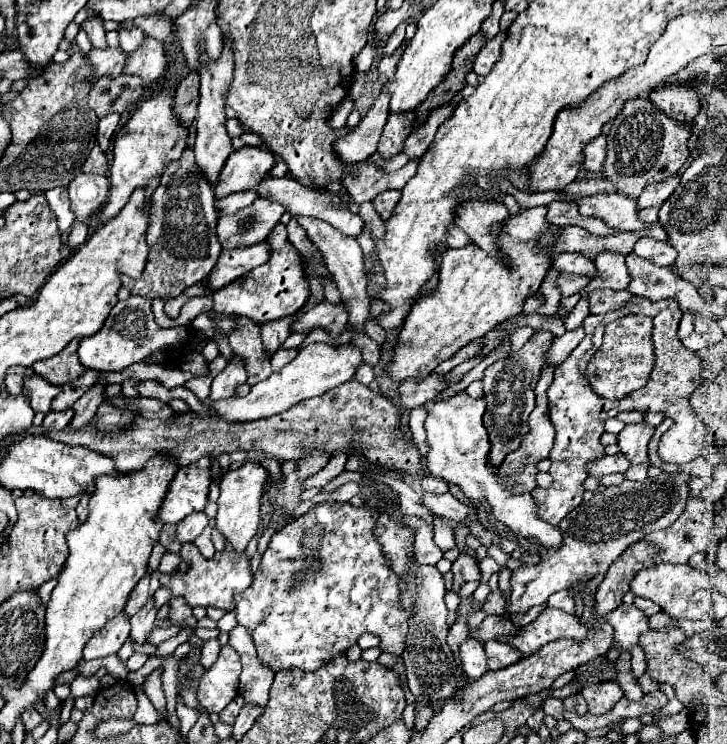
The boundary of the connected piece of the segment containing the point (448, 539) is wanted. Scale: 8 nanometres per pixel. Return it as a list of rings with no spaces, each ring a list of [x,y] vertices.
[[[435,515],[431,517],[431,525],[433,525],[433,531],[435,531],[435,543],[437,543],[443,551],[451,549],[451,547],[455,545],[455,535],[453,535],[451,525],[449,525],[445,519],[435,517]]]

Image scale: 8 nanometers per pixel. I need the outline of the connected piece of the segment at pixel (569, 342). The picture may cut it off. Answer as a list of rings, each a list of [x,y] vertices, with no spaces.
[[[579,325],[577,329],[573,331],[567,331],[565,335],[561,337],[555,337],[551,349],[549,349],[549,357],[547,357],[547,363],[551,361],[553,365],[559,365],[561,361],[565,361],[565,357],[579,345],[579,341],[583,339],[585,331],[583,331],[583,325]]]

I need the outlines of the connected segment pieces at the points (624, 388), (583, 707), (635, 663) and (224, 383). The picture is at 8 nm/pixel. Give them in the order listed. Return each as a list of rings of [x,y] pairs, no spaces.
[[[627,315],[617,321],[611,321],[605,327],[603,343],[587,363],[587,379],[605,399],[621,399],[635,389],[641,389],[653,369],[653,341],[651,341],[651,319],[643,315]]]
[[[575,693],[575,695],[567,697],[563,703],[565,703],[565,709],[567,709],[567,711],[573,711],[573,713],[577,713],[577,715],[585,715],[585,713],[587,713],[587,703],[585,703],[585,699],[581,697],[581,693]]]
[[[638,645],[631,647],[630,654],[633,674],[636,678],[640,678],[644,674],[647,667],[645,654],[642,648]]]
[[[235,355],[229,365],[213,379],[211,383],[211,395],[209,399],[211,401],[219,401],[219,399],[229,399],[235,395],[235,387],[245,383],[247,375],[245,375],[245,369],[243,369],[243,363],[241,359]]]

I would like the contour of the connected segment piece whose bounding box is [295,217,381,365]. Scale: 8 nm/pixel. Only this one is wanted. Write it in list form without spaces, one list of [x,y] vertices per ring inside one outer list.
[[[295,217],[297,223],[307,231],[309,239],[321,249],[323,257],[325,257],[325,263],[327,263],[327,269],[331,273],[331,277],[335,279],[337,283],[337,289],[341,291],[341,299],[345,301],[345,309],[349,313],[349,333],[351,333],[351,345],[357,345],[361,349],[361,355],[363,355],[363,361],[369,363],[369,365],[375,365],[379,361],[379,345],[369,339],[369,335],[365,333],[365,321],[371,317],[369,309],[371,309],[371,299],[367,295],[367,277],[363,273],[363,251],[359,247],[359,243],[355,241],[355,237],[345,237],[341,235],[337,229],[329,227],[325,221],[319,221],[319,219],[313,219],[313,217]]]

